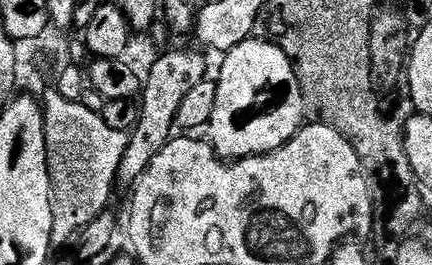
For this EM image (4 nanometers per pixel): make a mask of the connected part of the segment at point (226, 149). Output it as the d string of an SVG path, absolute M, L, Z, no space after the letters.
M248 39L233 47L222 58L223 66L217 75L217 93L215 107L209 124L209 143L215 152L224 159L256 157L259 153L268 153L281 147L290 137L295 136L304 124L305 106L301 87L297 83L295 69L285 55L285 51L274 40L255 41Z

